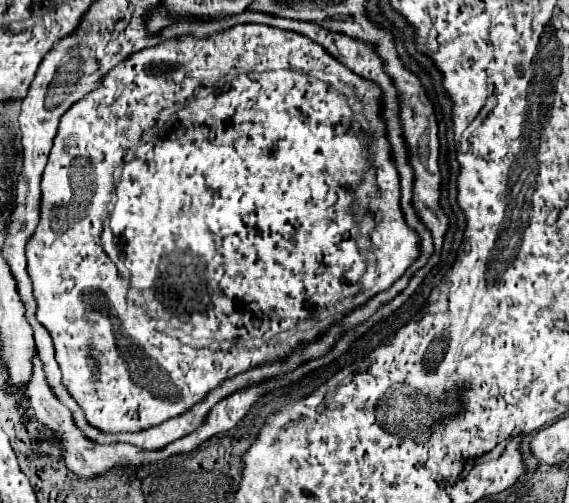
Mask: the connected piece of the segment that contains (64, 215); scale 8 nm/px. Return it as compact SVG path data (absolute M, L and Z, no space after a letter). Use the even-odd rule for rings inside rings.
M264 24L264 26L248 26L248 30L252 30L252 34L248 34L248 38L252 38L252 46L256 46L256 58L252 58L252 66L276 66L276 68L280 68L280 64L282 64L282 62L284 62L284 66L290 66L290 68L294 68L294 70L290 70L290 68L284 68L284 70L264 70L264 72L240 72L240 74L238 74L238 76L236 76L236 78L232 78L232 80L230 80L230 82L226 82L226 84L224 84L224 86L222 86L222 90L214 90L214 92L210 92L210 94L208 94L208 96L202 96L202 98L200 98L200 96L198 96L198 98L194 98L194 100L190 100L190 102L188 102L188 104L186 104L186 106L184 106L184 108L178 108L178 110L176 110L176 115L175 115L175 114L173 114L173 113L174 113L174 112L175 112L175 111L174 111L174 110L173 110L173 109L172 109L172 108L166 108L166 106L176 106L176 102L178 102L178 104L184 104L184 102L186 102L186 100L188 100L188 98L192 98L192 96L194 96L194 94L198 94L198 90L200 90L200 88L202 88L202 86L204 86L204 38L196 38L196 36L180 36L180 38L170 38L170 40L166 40L166 42L162 42L162 44L158 44L158 46L152 46L152 48L144 48L144 50L138 50L138 52L136 52L136 54L130 54L130 56L128 56L128 58L126 58L126 60L122 60L122 62L118 62L118 64L116 64L116 66L114 66L114 68L112 68L112 72L108 72L108 74L106 74L106 76L104 76L104 78L102 78L102 80L100 80L100 82L98 82L98 84L96 84L96 88L94 88L94 90L90 90L90 92L88 92L88 94L86 94L86 96L82 96L82 98L80 98L80 100L78 100L78 102L74 102L74 104L72 104L72 106L70 106L70 108L68 108L68 112L66 112L66 114L64 114L64 116L62 116L62 118L60 118L60 126L58 126L58 132L56 132L56 138L54 138L54 146L52 146L52 150L50 150L50 158L48 158L48 164L46 164L46 170L44 170L44 174L42 174L42 182L40 182L40 186L42 186L42 196L40 196L40 222L38 222L38 226L36 226L36 230L34 230L34 234L32 234L32 236L30 236L30 238L28 238L28 242L26 242L26 260L28 260L28 274L30 274L30 280L32 280L32 288L34 288L34 300L36 300L36 320L38 320L38 322L40 322L40 324L42 324L42 326L44 326L44 328L46 328L46 330L48 330L48 332L50 332L50 336L52 336L52 342L54 342L54 352L56 352L56 362L58 362L58 366L60 366L60 370L62 370L62 384L64 384L64 386L66 386L66 390L68 390L68 392L70 392L70 396L72 396L72 398L74 398L74 400L76 400L76 404L78 404L78 406L80 406L80 408L82 408L82 410L84 410L84 414L86 414L86 420L88 420L88 422L90 422L90 424L92 424L92 426L94 426L94 428L98 428L98 430L100 430L100 432L106 432L106 434L118 434L118 432L142 432L142 430L148 430L148 428L150 428L150 426L152 426L152 428L154 428L154 426L158 426L158 424L162 424L162 422L164 422L164 420L170 420L170 418L176 418L176 416L182 416L182 414L186 414L186 412L188 412L188 410L190 410L190 408L192 408L192 406L196 406L196 404L200 404L200 402L204 402L204 398L206 398L206 396L208 396L208 392L210 392L210 390L214 390L214 388L218 388L218 386L220 386L220 384L222 384L222 382L224 382L224 380L228 380L228 378L234 378L234 376L238 376L238 374L240 374L240 372L246 372L246 370L250 370L250 368L252 368L252 367L254 367L254 366L258 366L258 365L259 365L259 364L264 364L264 363L265 363L265 362L270 362L270 361L275 361L275 360L279 360L279 361L282 361L282 360L284 360L284 359L285 359L285 358L288 358L288 356L290 356L290 354L292 354L292 351L293 351L293 350L294 350L294 349L295 349L295 348L297 348L297 347L299 347L299 346L301 346L301 345L303 345L303 344L305 344L305 343L307 343L307 342L314 342L314 340L318 340L318 336L319 336L319 335L320 335L320 334L322 334L322 333L323 333L323 332L324 332L324 331L325 331L325 330L326 330L326 329L327 329L327 328L328 328L328 327L330 327L330 326L331 326L331 325L332 325L332 324L333 324L333 323L335 323L335 322L337 322L337 321L339 321L339 320L340 320L340 319L341 319L341 318L342 318L342 317L343 317L343 315L344 315L344 314L346 314L346 313L347 313L347 312L349 312L349 311L351 311L351 310L352 310L352 309L354 309L354 308L356 308L356 307L358 307L358 306L361 306L361 305L363 305L363 304L364 304L364 303L365 303L365 302L366 302L366 301L367 301L367 300L368 300L368 299L369 299L369 298L370 298L370 297L372 297L372 296L374 296L374 295L375 295L375 294L377 294L377 293L379 293L379 292L382 292L382 290L388 290L388 288L390 288L390 286L392 286L392 284L394 284L394 282L396 282L396 280L398 280L398 278L402 278L402 274L404 274L404 272L406 272L406 270L408 270L408 268L410 268L410 266L412 266L412 264L414 264L414 260L418 260L418 256L420 256L420 236L418 236L418 232L416 232L416 230L412 230L412 228L410 228L410 226L408 226L408 224L406 224L406 218L404 218L404 212L402 212L402 208L400 208L400 174L398 174L398 170L396 170L396 166L394 166L394 158L392 158L392 156L391 156L391 152L390 152L390 145L389 145L389 143L388 143L388 140L386 140L386 124L384 124L384 118L382 118L382 114L380 114L380 112L382 112L382 100L380 100L380 98L382 98L382 92L380 92L380 86L376 86L376 82L372 82L372 80L366 80L366 78L362 78L362 76L358 76L358 74L354 74L354 72L352 72L352 70L350 70L350 68L346 68L346 66L344 66L344 64L340 64L340 62L338 62L338 60L336 60L336 58L332 58L332 54L328 54L328 52L326 52L326 50L324 50L324 48L322 48L322 46L320 46L320 44L318 44L318 42L312 42L312 40L310 40L310 38L304 38L304 34L298 34L298 32L290 32L290 30L280 30L280 28L274 28L274 26L266 26L266 24ZM312 70L324 70L324 72L330 72L330 74L336 74L336 76L338 76L338 78L340 78L340 80L342 80L342 82L346 82L346 84L352 84L352 86L354 86L354 88L356 88L356 90L354 90L354 92L356 92L356 96L362 96L362 100L364 100L364 98L368 98L368 102L366 102L366 104L364 104L364 116L366 116L366 120L368 120L368 132L370 132L370 134L372 134L372 166L378 166L378 172L376 172L376 178L378 178L378 186L380 186L380 196L378 196L378 198L374 198L374 200L372 200L372 208L374 208L374 210L380 210L380 214L382 214L382 220L380 220L380 222L378 222L378 228L376 228L376 234L374 234L374 236L372 236L372 242L374 242L374 246L376 246L376 248L378 248L378 250L376 250L376 262L378 262L378 268L376 268L376 270L378 270L378 274L380 274L380 276L378 276L378 280L376 280L376 284L375 284L375 286L374 286L374 287L373 287L373 288L372 288L372 289L370 289L370 290L368 290L368 291L364 291L364 292L363 292L363 293L359 293L359 294L358 294L358 292L360 292L360 290L362 290L362 276L364 276L364 272L366 272L366 268L368 268L368 260L366 260L366 254L364 254L364 250L362 250L362 248L360 248L360 246L358 246L358 240L360 240L360 238L362 238L362 236L360 236L360 226L358 226L358 218L356 218L356 212L354 212L354 200L356 200L356 196L354 196L354 192L352 192L352 184L360 184L360 182L364 182L364 178L366 178L366 174L368 174L368 170L370 170L370 160L368 160L368 158L366 158L366 156L364 156L364 154L366 154L366 152L368 152L368 144L370 144L370 142L366 142L366 140L364 140L364 136L368 136L368 134L358 134L358 132L356 132L356 130L354 130L354 128L352 128L352 110L350 110L350 108L348 108L348 98L346 98L346 94L342 94L342 92L338 92L338 90L336 90L336 88L332 88L332 86L330 86L330 84L328 84L328 82L324 82L324 80L320 80L320 78L316 78L316 76L310 76L310 74L304 74L304 72L312 72ZM162 108L165 108L165 109L170 109L170 110L171 110L171 111L170 111L170 112L169 112L169 113L167 113L167 114L169 114L169 115L174 115L174 116L172 116L172 118L170 118L170 122L166 122L166 123L161 123L161 122L160 122L160 121L158 121L158 122L157 122L157 127L159 127L159 131L160 131L160 134L158 134L158 136L156 136L156 138L154 138L154 140L152 140L152 142L148 142L148 144L140 144L140 146L138 146L138 148L136 148L136 150L134 150L134 158L132 158L132 160L130 160L130 162L126 162L126 164L124 164L124 168L122 168L122 174L120 174L120 182L118 182L118 184L116 184L116 182L114 182L114 168L116 168L116 166L118 166L118 164L122 164L122 158L124 158L124 154L126 154L126 150L128 150L128 148L132 148L132 146L136 146L136 144L138 144L138 142L140 142L140 136L142 136L142 132L144 132L144 130L146 130L146 128L152 128L152 126L154 126L154 122L156 122L156 118L158 118L158 114L160 114L160 110L162 110ZM114 188L116 188L116 204L114 204L114 210L112 210L112 214L110 214L110 219L109 219L109 218L108 218L108 219L107 219L107 220L106 220L106 216L108 216L108 212L110 212L110 198L112 198L112 190L114 190ZM100 232L102 232L102 233L101 233L101 243L102 243L102 246L103 246L103 248L104 248L104 250L105 250L105 252L106 252L106 253L107 253L107 254L112 254L112 255L117 255L117 254L119 254L119 255L121 255L121 252L117 252L117 251L118 251L118 250L122 250L122 252L124 252L124 260L128 260L128 268L130 268L130 270L140 270L140 282L136 282L136 278L132 278L132 280L130 280L130 286L132 286L132 288L138 288L138 293L128 293L128 280L122 280L122 278L120 278L120 276L118 276L118 270L116 270L116 266L114 266L114 264L112 264L112 262L110 262L110 258L108 258L108 256L106 256L106 254L104 254L104 250L102 250L102 246L100 246ZM144 282L149 282L149 286L150 286L150 291L149 291L149 295L147 295L147 296L146 296L146 295L142 295L142 291L141 291L141 290L140 290L140 286L144 286ZM282 332L294 332L294 333L293 333L293 334L290 334L290 333L289 333L289 334L287 334L287 335L286 335L286 336L284 336L284 337L283 337L283 338L280 338L280 339L277 339L277 340L276 340L276 341L268 341L268 342L263 342L263 343L262 343L262 344L261 344L261 345L260 345L260 346L258 346L258 347L251 347L251 348L242 348L242 346L246 346L246 344L248 344L248 340L272 340L272 338L278 338L278 336L280 336L280 334L282 334ZM230 344L234 344L234 346L233 346L233 347L232 347L232 348L231 348L231 349L230 349L230 350L228 350L228 351L224 351L224 350L221 350L221 346L230 346Z

